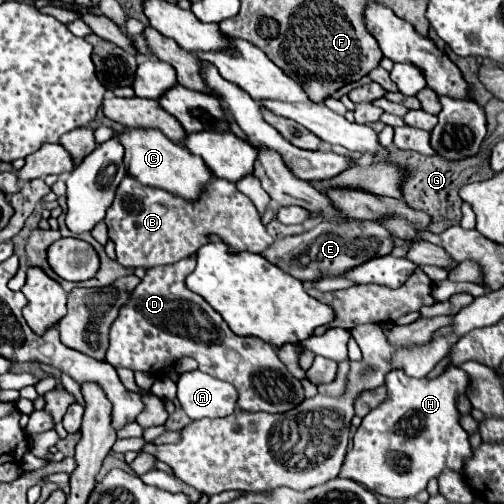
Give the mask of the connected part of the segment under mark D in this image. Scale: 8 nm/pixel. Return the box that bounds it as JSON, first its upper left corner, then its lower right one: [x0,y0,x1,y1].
[107,258,305,412]

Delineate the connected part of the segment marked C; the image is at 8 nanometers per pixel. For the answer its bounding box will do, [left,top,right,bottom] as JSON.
[95,126,213,200]

